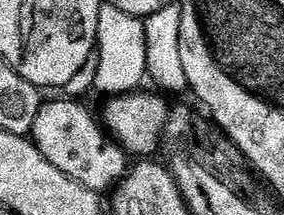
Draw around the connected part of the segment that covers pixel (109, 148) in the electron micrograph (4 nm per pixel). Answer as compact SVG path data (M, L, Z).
M56 99L53 103L47 103L37 110L30 132L30 138L42 157L46 157L54 169L62 169L66 177L78 181L86 189L104 193L104 190L107 192L113 188L130 165L124 148L109 136L97 116L95 119L82 104L71 103L68 99Z

